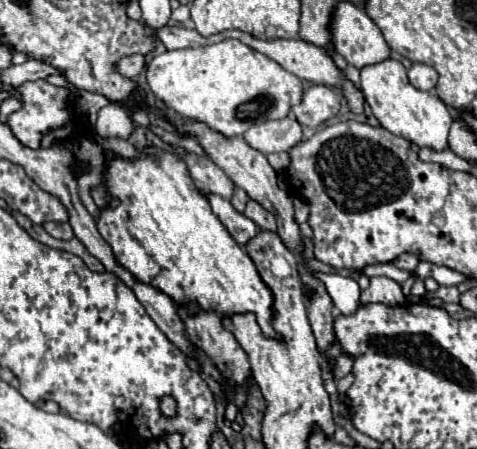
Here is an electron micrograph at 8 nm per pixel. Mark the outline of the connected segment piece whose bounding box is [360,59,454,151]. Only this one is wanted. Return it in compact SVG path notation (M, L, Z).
M386 59L376 65L368 65L360 71L362 77L362 93L368 101L374 117L386 127L390 133L408 139L418 147L428 147L434 151L448 149L448 127L452 125L452 113L442 103L440 97L430 91L418 91L410 85L408 73L404 65L396 59Z

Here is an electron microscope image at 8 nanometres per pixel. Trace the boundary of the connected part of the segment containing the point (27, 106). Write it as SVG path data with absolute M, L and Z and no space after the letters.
M40 79L40 81L32 81L32 83L24 83L18 87L20 99L24 103L22 111L16 111L10 115L10 129L14 131L14 135L30 149L38 149L40 147L40 137L42 131L46 131L46 127L58 127L58 123L66 121L66 103L70 103L70 91L62 89L62 87L54 87L48 81Z

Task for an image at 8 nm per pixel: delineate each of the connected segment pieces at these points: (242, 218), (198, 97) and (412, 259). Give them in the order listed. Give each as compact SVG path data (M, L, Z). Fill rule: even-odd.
M208 195L210 207L212 211L220 217L220 221L226 225L226 229L230 231L230 235L244 247L252 237L256 237L258 233L258 225L254 221L250 221L244 213L236 211L232 207L230 201L218 197L218 195Z
M224 39L216 45L196 47L196 49L176 49L156 55L146 67L146 79L156 95L156 99L174 111L182 119L192 119L208 125L212 131L224 137L240 137L254 123L264 123L270 119L284 119L294 103L302 99L302 81L280 67L270 57L254 51L238 39Z
M404 253L396 259L396 267L398 269L406 269L406 271L412 271L416 265L420 263L420 259L416 255L410 255L410 253Z

